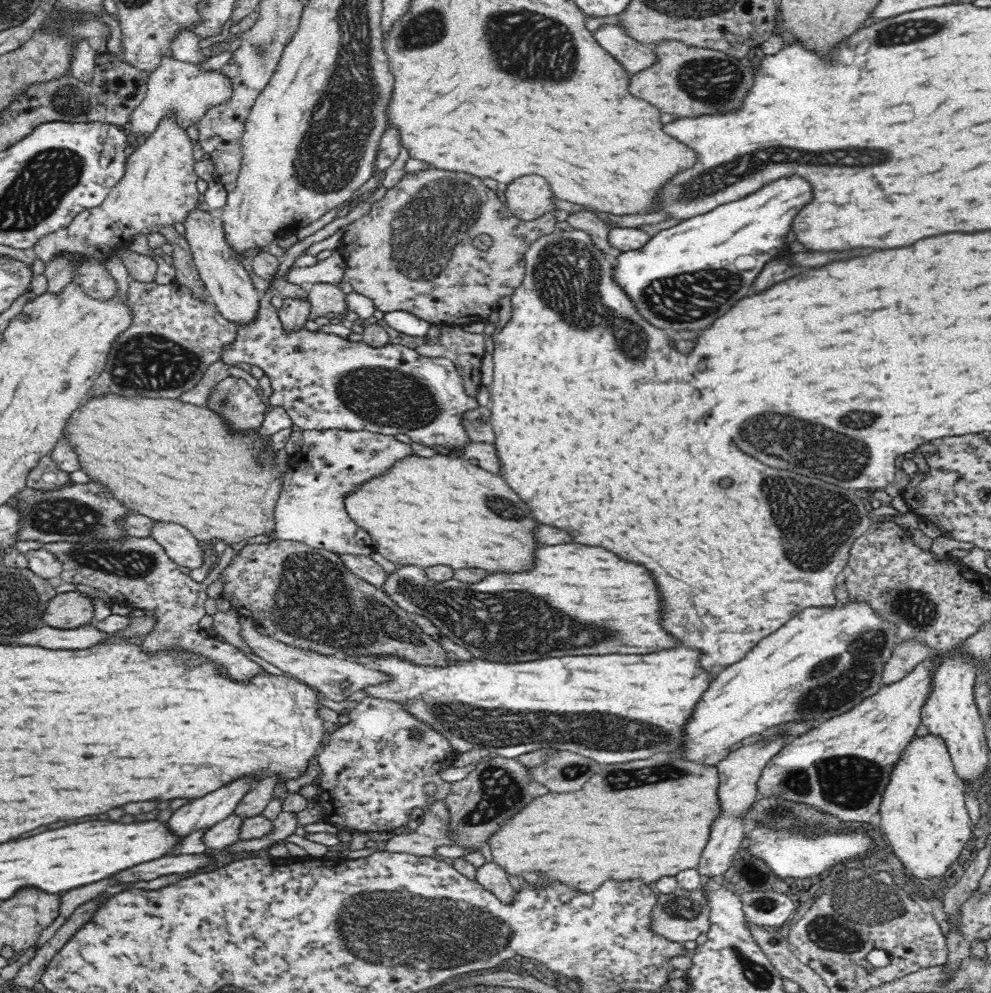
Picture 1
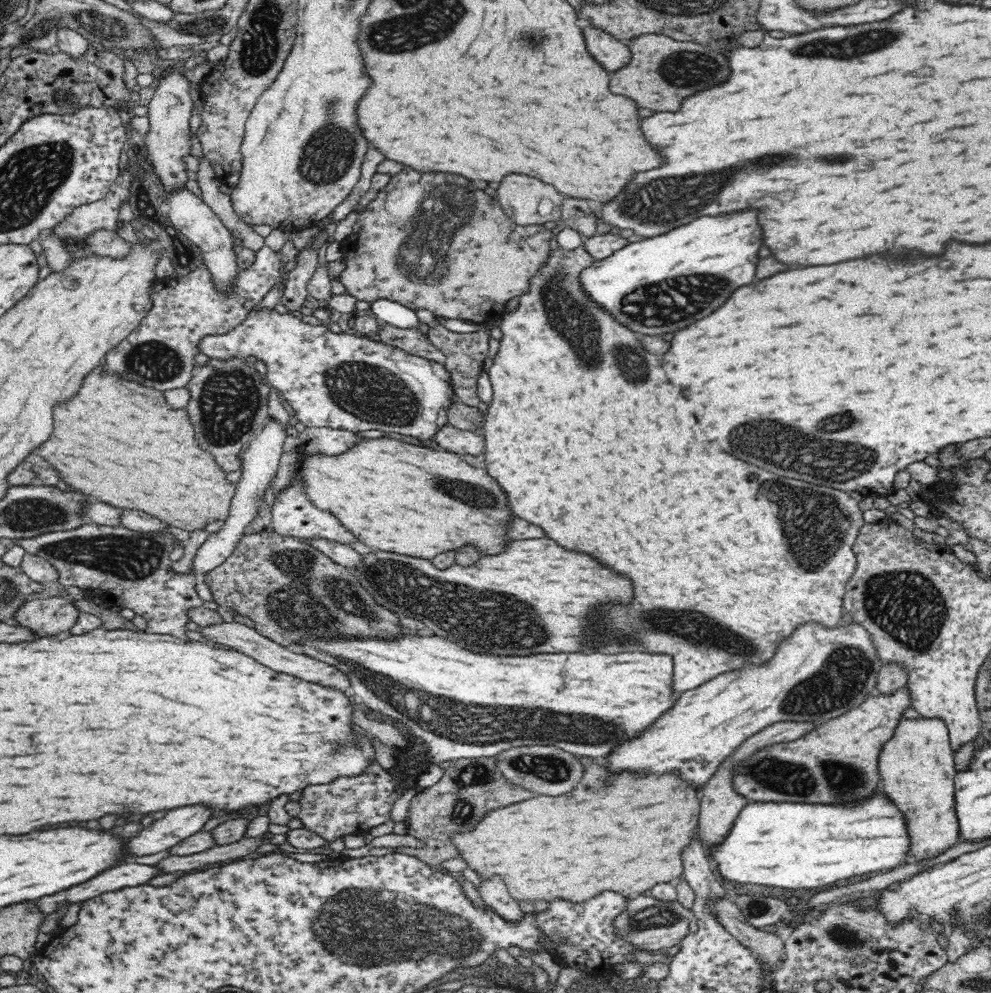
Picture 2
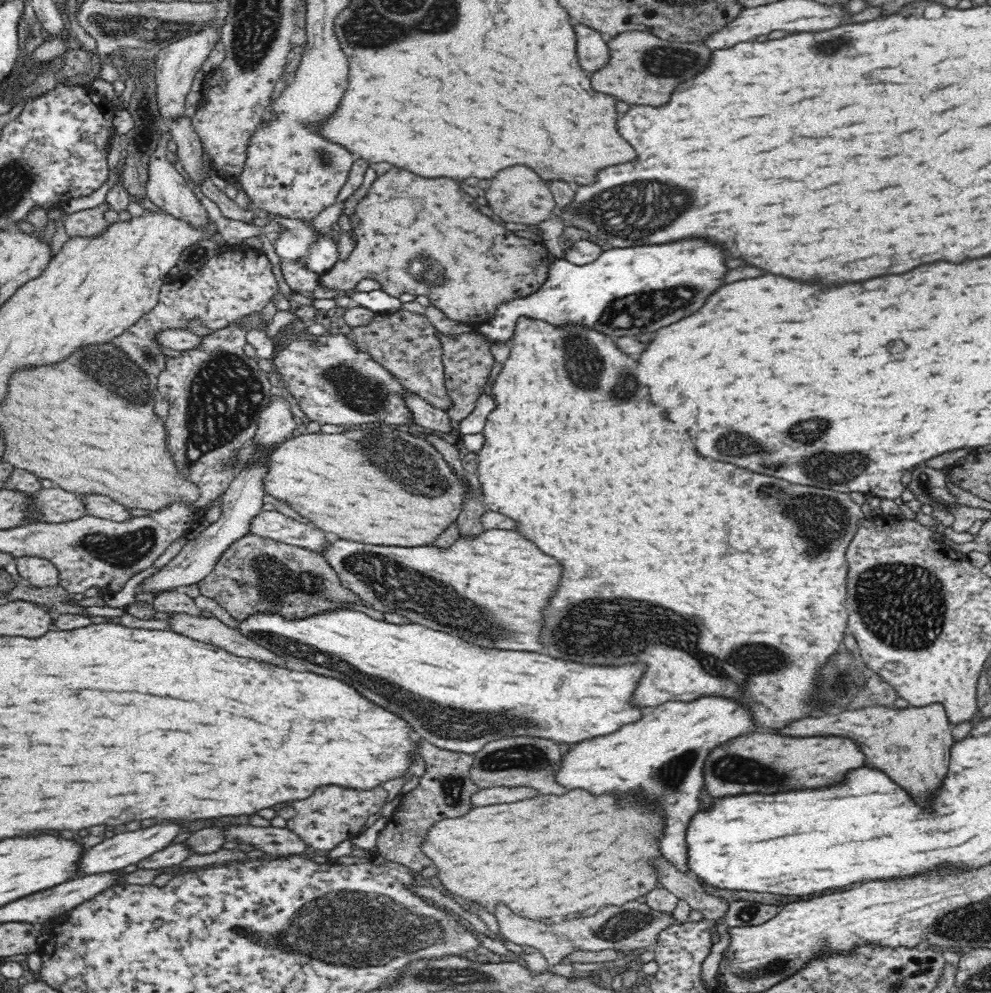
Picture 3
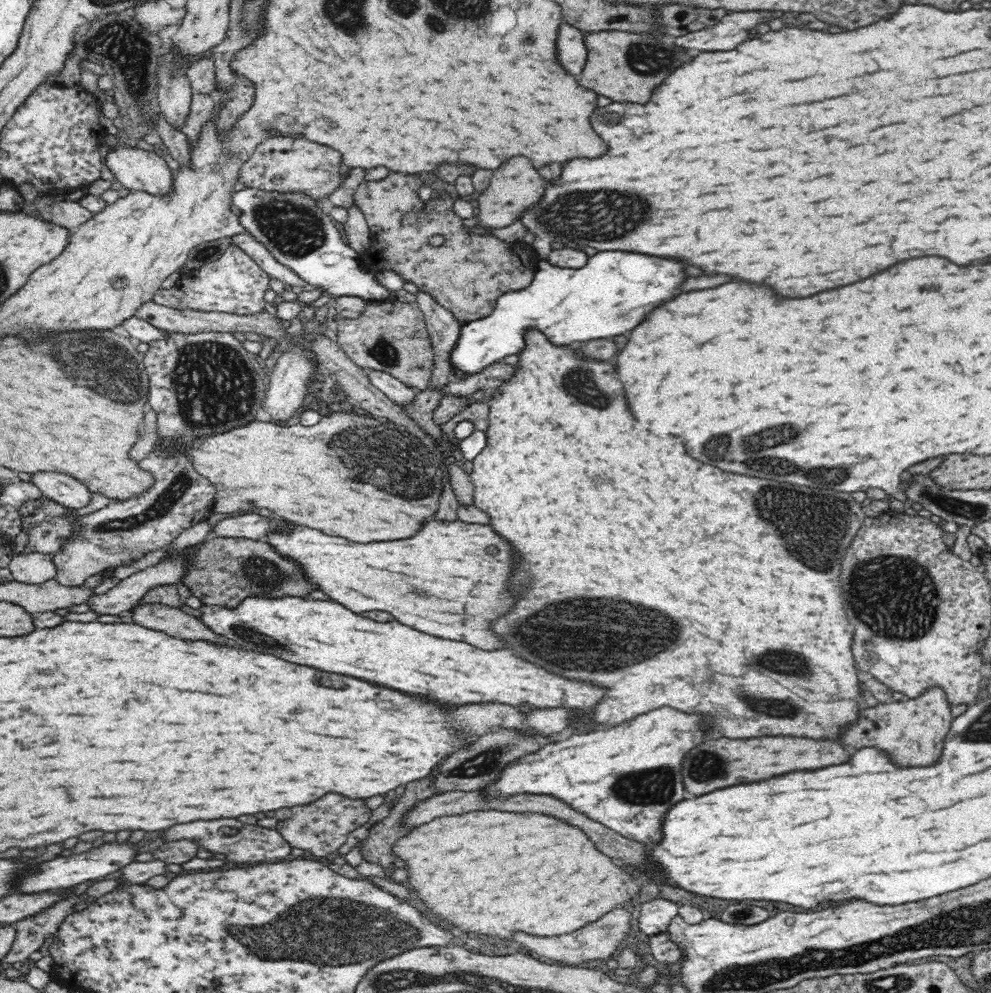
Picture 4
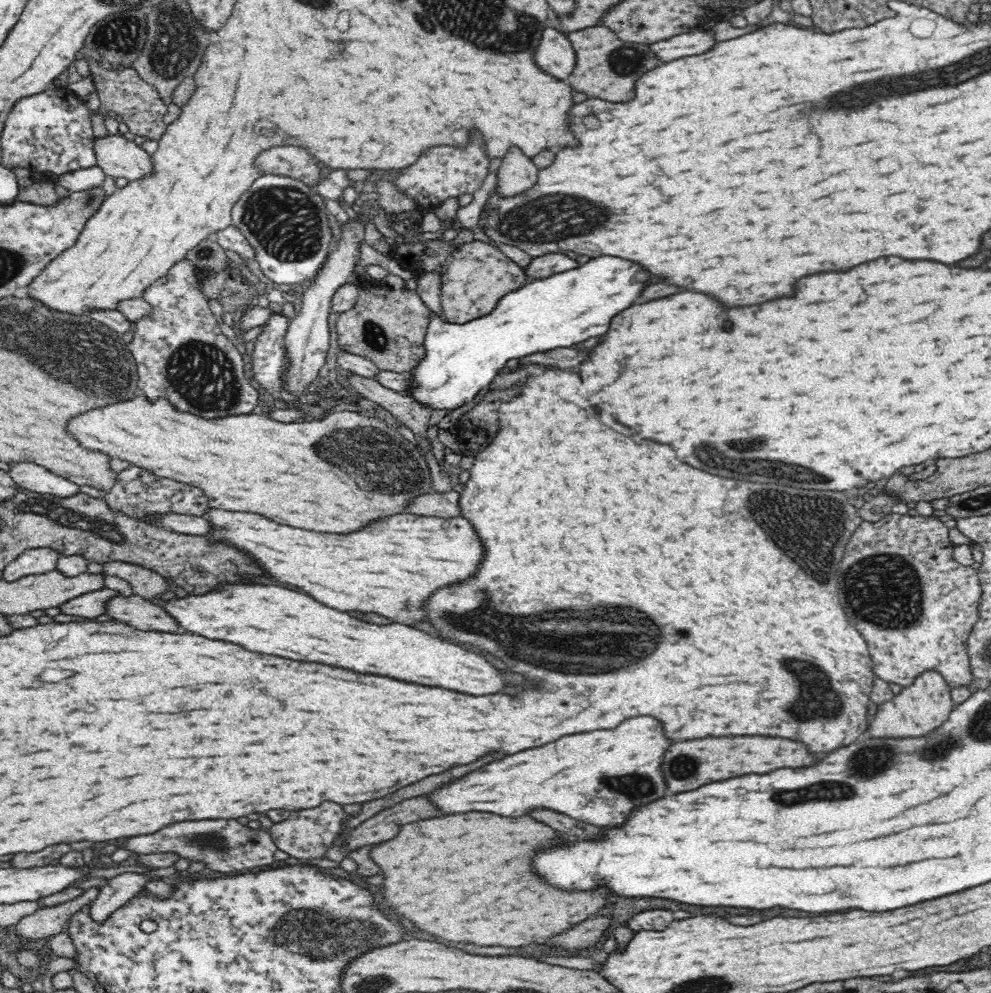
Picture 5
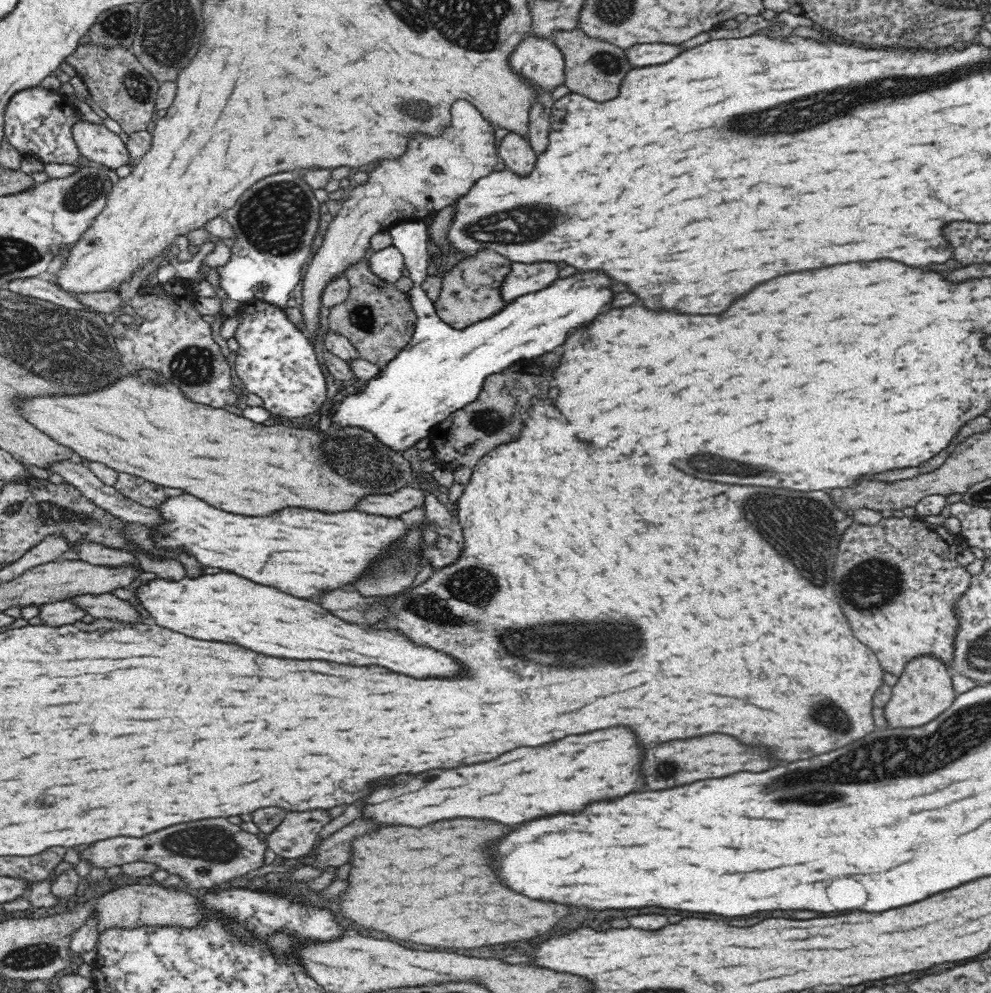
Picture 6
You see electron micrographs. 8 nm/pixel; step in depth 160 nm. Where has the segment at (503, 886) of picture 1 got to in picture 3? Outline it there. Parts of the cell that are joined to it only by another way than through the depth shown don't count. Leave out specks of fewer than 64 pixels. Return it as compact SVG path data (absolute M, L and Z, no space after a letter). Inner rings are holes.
M636 901L626 902L622 906L606 906L596 913L553 922L550 925L520 918L514 912L510 912L506 906L496 906L496 918L498 918L502 935L508 941L520 947L533 947L544 956L549 968L562 963L566 956L576 951L612 950L629 953L634 952L635 949L652 949L656 945L658 934L675 924L671 914L661 914L651 910L646 903Z

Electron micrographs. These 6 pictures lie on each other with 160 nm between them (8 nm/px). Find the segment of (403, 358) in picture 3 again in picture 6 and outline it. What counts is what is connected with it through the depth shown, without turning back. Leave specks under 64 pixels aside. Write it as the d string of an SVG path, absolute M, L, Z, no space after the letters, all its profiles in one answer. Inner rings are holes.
M368 248L358 262L342 272L350 283L350 292L344 302L328 308L328 324L331 330L348 338L360 358L382 368L408 344L411 334L414 334L416 313L407 293L370 270L369 256L372 252L374 250Z

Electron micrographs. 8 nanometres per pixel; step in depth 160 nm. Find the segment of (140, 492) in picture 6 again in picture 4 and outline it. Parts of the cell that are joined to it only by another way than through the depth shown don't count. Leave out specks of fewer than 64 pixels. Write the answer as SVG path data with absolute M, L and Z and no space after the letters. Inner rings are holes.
M152 452L139 464L154 477L152 487L124 501L110 500L104 508L81 516L81 531L65 542L60 554L51 556L57 567L56 579L64 586L78 586L96 572L110 573L115 567L169 545L186 528L206 520L213 512L214 486L198 476L186 458L172 460Z

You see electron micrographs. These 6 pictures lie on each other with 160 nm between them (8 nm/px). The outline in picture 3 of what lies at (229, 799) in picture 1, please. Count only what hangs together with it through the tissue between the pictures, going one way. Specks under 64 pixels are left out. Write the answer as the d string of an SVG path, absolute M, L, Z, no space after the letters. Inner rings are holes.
M164 822L160 826L142 828L136 832L124 832L124 834L116 834L112 838L104 838L100 844L96 844L94 848L84 852L84 856L80 858L80 864L78 864L78 868L80 868L78 872L80 874L102 874L102 872L114 872L114 870L126 868L129 864L136 864L142 858L150 856L152 852L166 848L176 838L178 832L180 832L178 822Z

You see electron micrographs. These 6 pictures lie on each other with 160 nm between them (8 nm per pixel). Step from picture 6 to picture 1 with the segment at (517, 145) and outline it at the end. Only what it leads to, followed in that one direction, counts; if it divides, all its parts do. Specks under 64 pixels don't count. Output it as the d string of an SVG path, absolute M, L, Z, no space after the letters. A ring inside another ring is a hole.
M522 176L510 182L504 192L510 213L523 221L554 214L555 206L550 183L540 176Z

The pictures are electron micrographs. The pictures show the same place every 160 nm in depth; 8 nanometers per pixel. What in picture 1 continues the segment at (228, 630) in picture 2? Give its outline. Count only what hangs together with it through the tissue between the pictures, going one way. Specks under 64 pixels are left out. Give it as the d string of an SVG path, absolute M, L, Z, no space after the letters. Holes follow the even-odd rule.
M243 614L239 617L240 621L240 639L246 643L246 647L252 653L260 658L277 666L280 670L292 674L296 678L311 687L317 689L324 697L335 701L343 702L354 695L356 692L366 688L366 686L374 686L380 682L386 682L386 675L376 669L364 667L358 663L350 661L350 659L340 658L337 655L321 655L317 651L305 651L304 649L294 648L293 646L278 642L268 635L258 633L252 627L253 619Z

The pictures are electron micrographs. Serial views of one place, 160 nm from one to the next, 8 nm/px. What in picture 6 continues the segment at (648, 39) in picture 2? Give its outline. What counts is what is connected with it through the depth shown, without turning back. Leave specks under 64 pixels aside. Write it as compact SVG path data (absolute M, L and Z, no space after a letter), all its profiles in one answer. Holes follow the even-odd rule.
M578 28L568 31L553 30L549 38L552 38L554 46L558 47L558 51L564 57L565 79L563 84L570 92L584 94L596 102L606 102L618 96L620 82L630 70L633 70L628 59L624 57L623 48L608 44L606 41L586 37Z

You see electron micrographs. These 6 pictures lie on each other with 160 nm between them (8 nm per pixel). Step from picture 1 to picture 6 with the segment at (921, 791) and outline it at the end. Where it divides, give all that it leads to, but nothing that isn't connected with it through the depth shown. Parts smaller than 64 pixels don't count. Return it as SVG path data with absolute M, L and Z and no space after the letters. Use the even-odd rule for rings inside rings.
M922 654L906 662L898 681L891 688L891 699L884 706L885 717L892 728L914 728L934 720L958 696L952 686L952 671L933 654Z

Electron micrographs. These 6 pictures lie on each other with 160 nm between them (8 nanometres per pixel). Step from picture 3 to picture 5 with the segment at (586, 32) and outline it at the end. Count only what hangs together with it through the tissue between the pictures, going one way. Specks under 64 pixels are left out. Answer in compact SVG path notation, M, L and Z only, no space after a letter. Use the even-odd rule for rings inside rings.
M546 27L542 32L542 40L534 52L534 62L546 74L564 80L574 71L576 53L564 32L554 27Z

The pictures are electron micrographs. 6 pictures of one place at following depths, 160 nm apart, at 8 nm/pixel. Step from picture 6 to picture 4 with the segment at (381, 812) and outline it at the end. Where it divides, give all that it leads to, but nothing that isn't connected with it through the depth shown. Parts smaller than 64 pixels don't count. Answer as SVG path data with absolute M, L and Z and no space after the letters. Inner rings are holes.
M672 708L652 710L630 722L624 722L610 730L598 730L588 734L574 734L568 740L548 744L534 754L526 754L516 762L510 762L496 782L482 788L484 796L514 796L514 794L546 794L560 798L570 804L576 812L600 822L618 834L638 840L638 842L658 842L662 838L662 818L664 812L674 806L674 802L684 800L684 784L682 784L682 758L688 750L708 739L698 728L700 716L682 714Z

